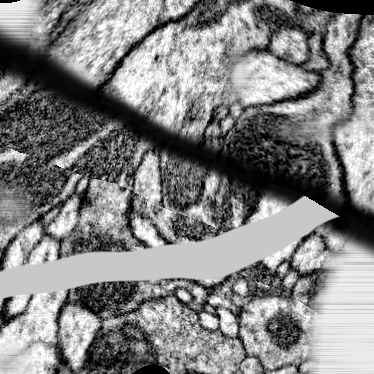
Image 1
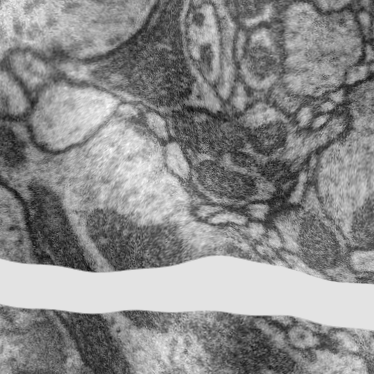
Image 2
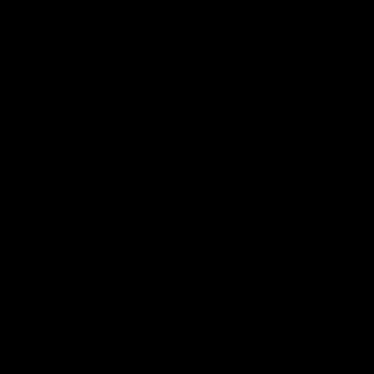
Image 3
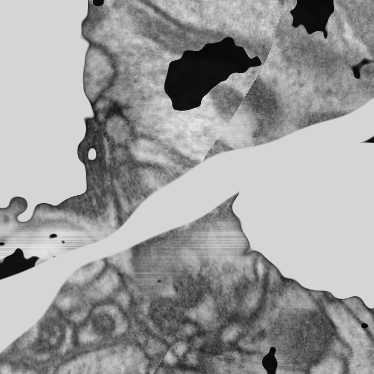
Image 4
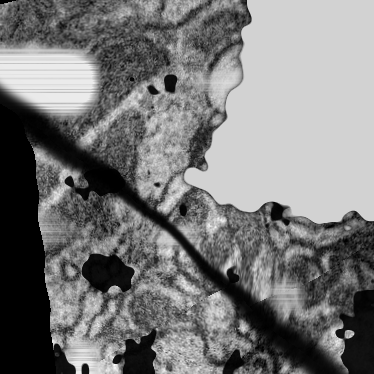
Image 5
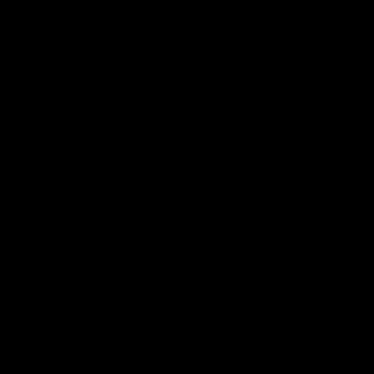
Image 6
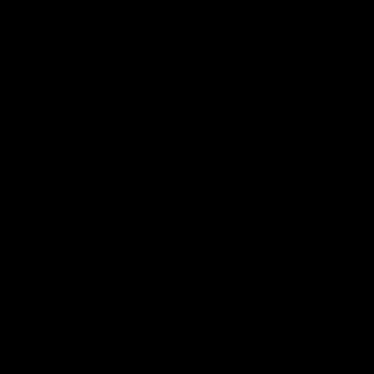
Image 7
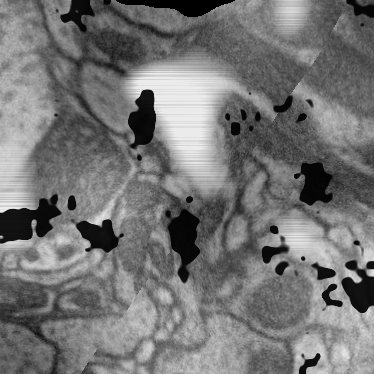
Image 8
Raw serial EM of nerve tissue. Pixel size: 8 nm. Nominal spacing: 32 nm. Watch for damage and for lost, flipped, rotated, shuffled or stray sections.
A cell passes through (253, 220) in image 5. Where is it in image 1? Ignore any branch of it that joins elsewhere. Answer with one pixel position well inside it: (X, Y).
(200, 177)

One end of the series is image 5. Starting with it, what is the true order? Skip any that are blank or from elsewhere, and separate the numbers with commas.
5, 8, 2, 4, 1

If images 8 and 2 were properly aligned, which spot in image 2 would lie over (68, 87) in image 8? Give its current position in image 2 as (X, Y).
(60, 77)

